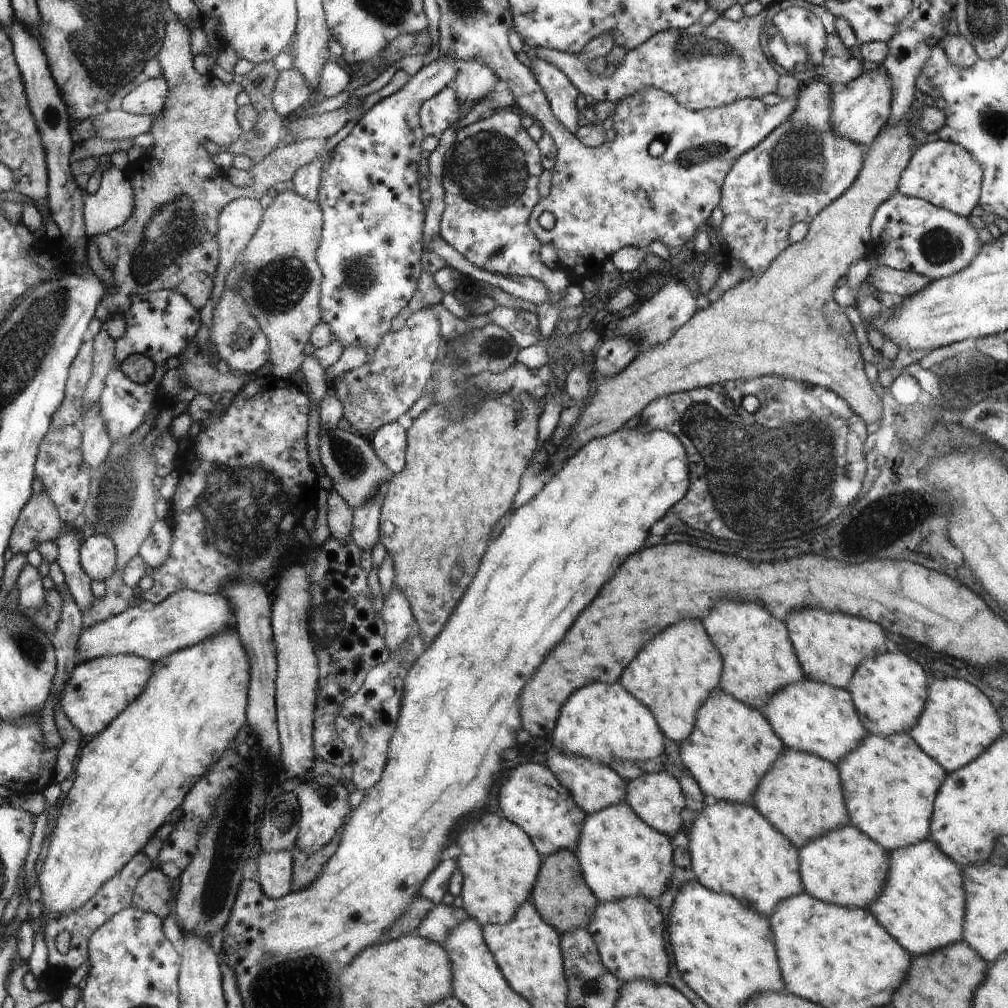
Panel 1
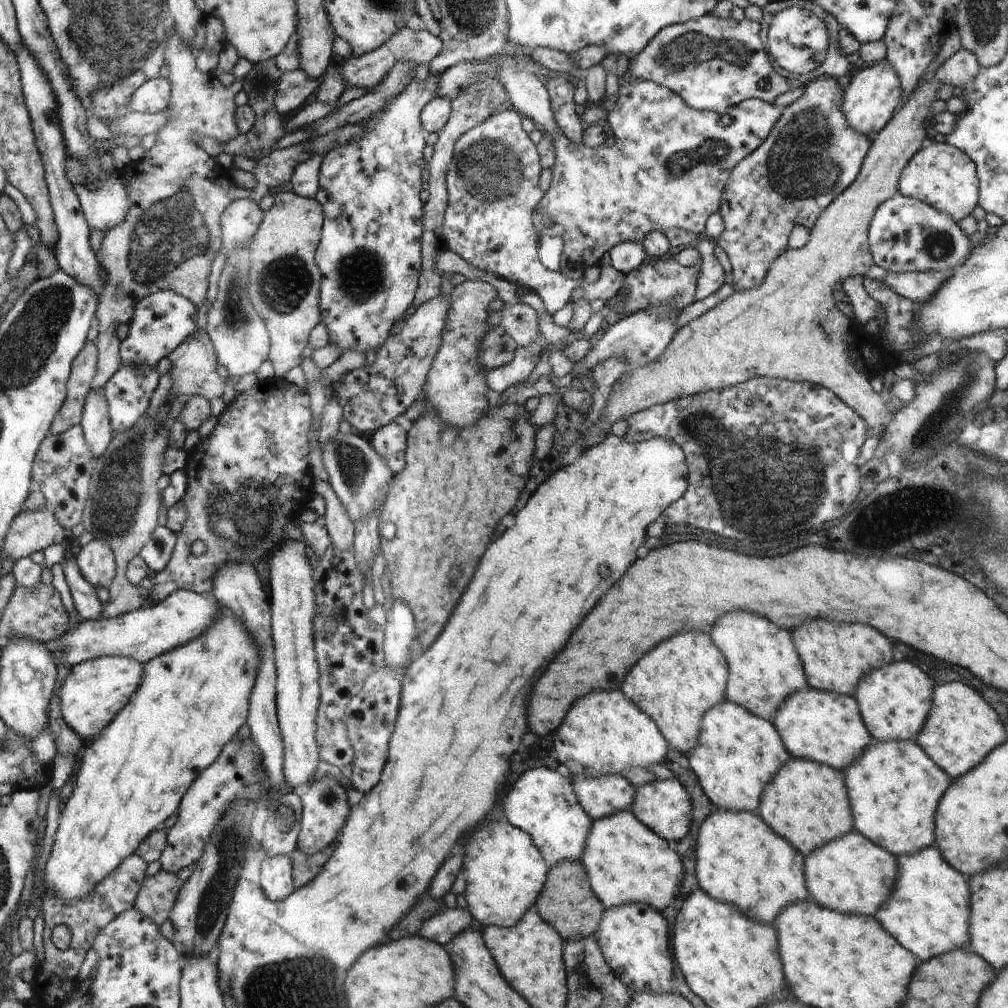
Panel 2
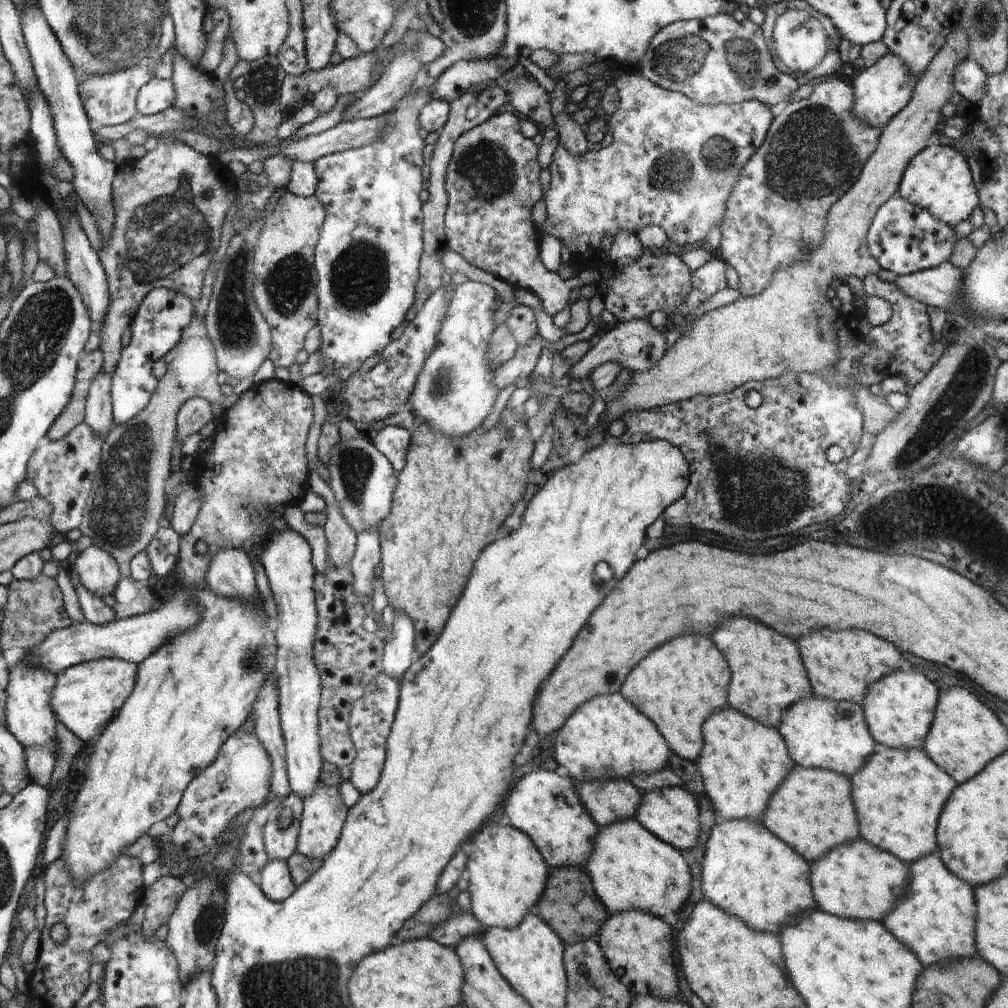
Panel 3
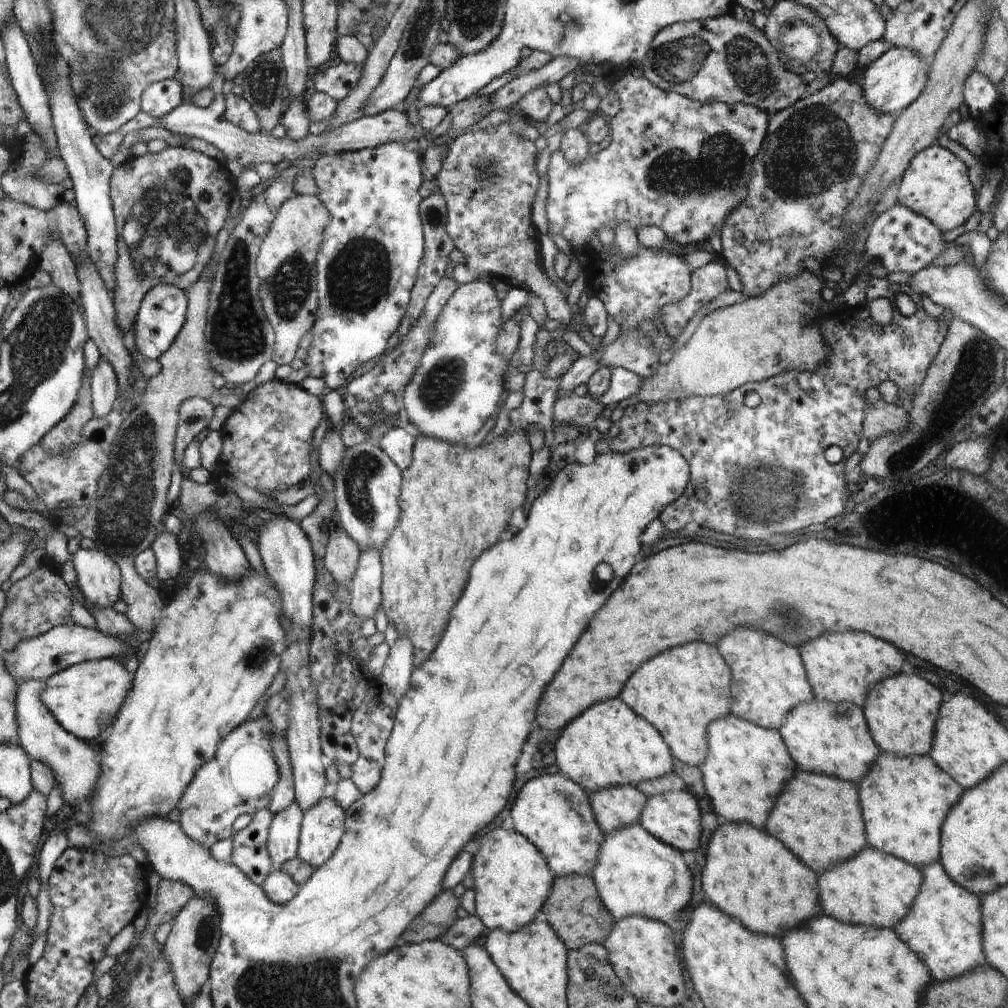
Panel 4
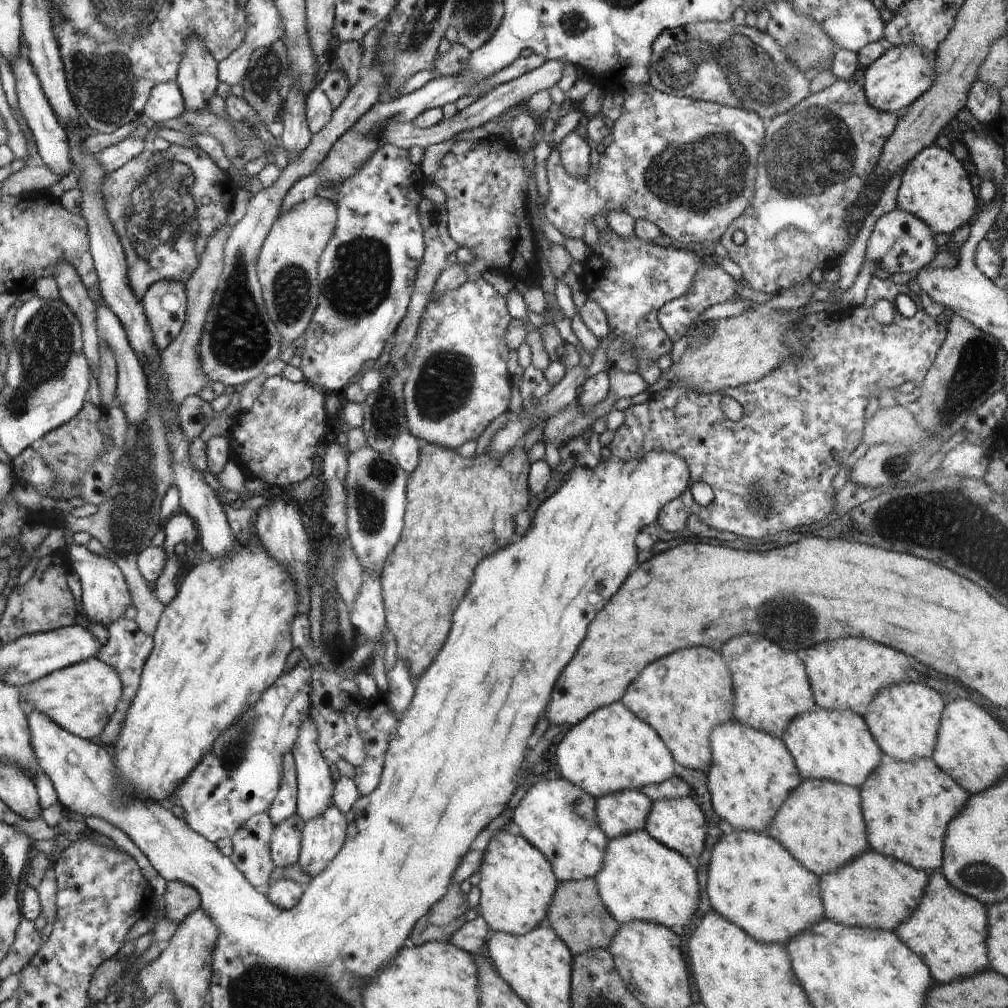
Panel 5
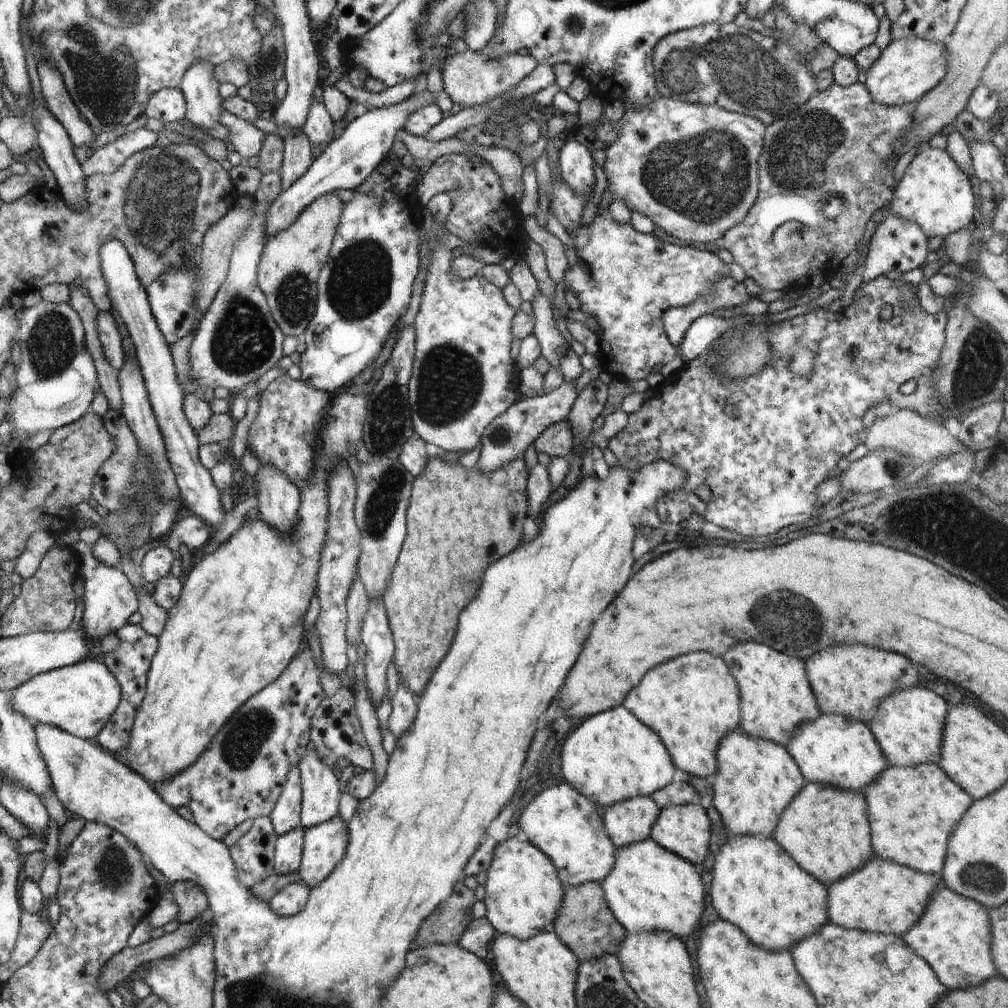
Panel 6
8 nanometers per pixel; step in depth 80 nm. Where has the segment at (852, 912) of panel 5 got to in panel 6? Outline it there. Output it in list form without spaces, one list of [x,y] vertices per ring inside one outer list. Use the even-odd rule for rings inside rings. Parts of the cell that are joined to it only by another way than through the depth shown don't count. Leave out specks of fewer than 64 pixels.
[[[874,856],[856,872],[829,885],[827,900],[829,922],[842,928],[902,937],[918,924],[925,906],[929,904],[929,899],[942,878],[941,873],[924,874]]]

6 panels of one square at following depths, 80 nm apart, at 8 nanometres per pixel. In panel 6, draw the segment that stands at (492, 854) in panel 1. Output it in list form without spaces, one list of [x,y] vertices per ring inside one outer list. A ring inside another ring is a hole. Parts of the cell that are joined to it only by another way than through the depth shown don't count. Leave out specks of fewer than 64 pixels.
[[[515,835],[499,843],[495,852],[484,885],[485,916],[498,934],[515,936],[521,941],[528,940],[545,931],[544,928],[554,923],[563,910],[566,890],[559,879],[559,871],[547,853],[530,841],[520,841]]]

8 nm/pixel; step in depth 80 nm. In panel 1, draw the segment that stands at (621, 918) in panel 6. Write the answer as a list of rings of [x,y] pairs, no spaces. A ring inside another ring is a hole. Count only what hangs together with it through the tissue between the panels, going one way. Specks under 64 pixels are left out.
[[[626,802],[586,816],[580,844],[574,854],[579,860],[584,880],[590,886],[591,892],[601,902],[618,900],[626,896],[646,896],[650,900],[658,900],[668,886],[673,869],[673,847],[670,838],[648,827]]]

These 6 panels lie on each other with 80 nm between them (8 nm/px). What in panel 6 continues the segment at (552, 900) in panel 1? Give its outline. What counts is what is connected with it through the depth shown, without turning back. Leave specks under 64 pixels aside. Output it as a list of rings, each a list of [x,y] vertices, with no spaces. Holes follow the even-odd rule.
[[[587,882],[580,886],[565,888],[563,910],[555,920],[555,933],[565,945],[572,947],[572,952],[581,961],[589,961],[616,955],[627,939],[628,932],[620,924],[611,907],[607,904],[606,892],[599,882]]]

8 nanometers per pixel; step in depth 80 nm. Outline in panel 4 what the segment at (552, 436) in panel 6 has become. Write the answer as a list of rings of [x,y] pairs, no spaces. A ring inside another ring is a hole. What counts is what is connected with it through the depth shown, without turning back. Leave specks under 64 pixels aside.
[[[586,394],[558,398],[553,406],[553,422],[557,425],[592,426],[604,406]]]

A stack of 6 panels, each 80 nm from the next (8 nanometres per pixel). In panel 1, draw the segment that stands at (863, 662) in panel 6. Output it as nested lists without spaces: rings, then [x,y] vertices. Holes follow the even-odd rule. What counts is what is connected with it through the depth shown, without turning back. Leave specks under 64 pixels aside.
[[[811,607],[792,612],[784,623],[805,677],[844,691],[848,690],[852,676],[865,659],[887,652],[884,630],[878,624],[859,617]]]

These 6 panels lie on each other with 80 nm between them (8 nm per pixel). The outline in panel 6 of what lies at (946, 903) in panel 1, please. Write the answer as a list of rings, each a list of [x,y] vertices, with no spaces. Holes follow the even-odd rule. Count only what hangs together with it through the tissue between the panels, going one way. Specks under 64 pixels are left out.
[[[942,880],[925,906],[918,924],[902,937],[930,965],[938,980],[950,991],[980,986],[999,975],[991,953],[991,922],[987,908],[951,891]]]

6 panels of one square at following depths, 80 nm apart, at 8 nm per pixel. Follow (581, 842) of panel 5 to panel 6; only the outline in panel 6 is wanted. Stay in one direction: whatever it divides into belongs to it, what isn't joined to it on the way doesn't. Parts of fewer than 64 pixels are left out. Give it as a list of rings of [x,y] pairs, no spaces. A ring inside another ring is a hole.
[[[568,782],[543,790],[522,812],[515,829],[522,829],[530,842],[550,857],[564,888],[587,882],[601,882],[615,867],[618,849],[603,819],[605,808],[573,789]]]

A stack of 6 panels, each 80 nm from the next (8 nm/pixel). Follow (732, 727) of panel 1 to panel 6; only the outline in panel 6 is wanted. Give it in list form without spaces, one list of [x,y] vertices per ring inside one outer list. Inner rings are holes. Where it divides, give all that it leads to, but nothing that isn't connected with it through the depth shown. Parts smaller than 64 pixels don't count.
[[[742,728],[727,734],[716,753],[717,771],[713,779],[713,805],[728,832],[772,838],[784,809],[805,787],[806,780],[786,747],[758,739]]]

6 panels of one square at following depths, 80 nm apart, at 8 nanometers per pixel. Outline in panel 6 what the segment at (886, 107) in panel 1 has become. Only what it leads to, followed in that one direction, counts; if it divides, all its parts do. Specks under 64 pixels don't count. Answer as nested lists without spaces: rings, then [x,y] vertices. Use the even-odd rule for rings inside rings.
[[[922,37],[893,40],[881,50],[880,56],[867,70],[866,88],[870,96],[881,105],[912,106],[928,91],[934,89],[947,73],[945,42],[937,43]]]

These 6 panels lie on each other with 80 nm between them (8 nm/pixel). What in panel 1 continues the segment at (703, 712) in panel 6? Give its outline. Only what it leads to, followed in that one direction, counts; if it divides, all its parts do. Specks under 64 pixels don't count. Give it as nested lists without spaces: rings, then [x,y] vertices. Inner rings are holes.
[[[697,619],[684,620],[684,622],[680,622],[680,624],[677,623],[676,625],[661,631],[661,634],[657,635],[652,641],[649,641],[649,644],[646,644],[645,648],[631,661],[631,664],[625,670],[621,680],[619,681],[619,684],[622,685],[623,688],[631,694],[631,696],[634,696],[638,702],[640,702],[645,708],[648,708],[648,711],[654,716],[658,727],[661,729],[661,732],[665,735],[665,737],[675,741],[679,746],[691,736],[693,729],[695,728],[696,716],[699,712],[700,706],[711,696],[712,693],[720,690],[719,683],[720,678],[722,677],[724,664],[721,655],[715,648],[715,645],[712,644],[711,640],[707,637],[705,627],[702,626],[702,624],[703,622],[698,622]]]

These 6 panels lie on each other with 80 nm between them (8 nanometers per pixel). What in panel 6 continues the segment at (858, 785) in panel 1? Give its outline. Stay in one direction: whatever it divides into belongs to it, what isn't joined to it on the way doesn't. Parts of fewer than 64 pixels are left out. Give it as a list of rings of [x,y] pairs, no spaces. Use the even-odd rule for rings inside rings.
[[[920,763],[907,767],[888,765],[873,783],[864,788],[863,794],[867,804],[869,826],[872,828],[871,845],[874,856],[929,875],[940,873],[943,869],[952,829],[974,801],[960,785],[950,780],[936,763]]]

